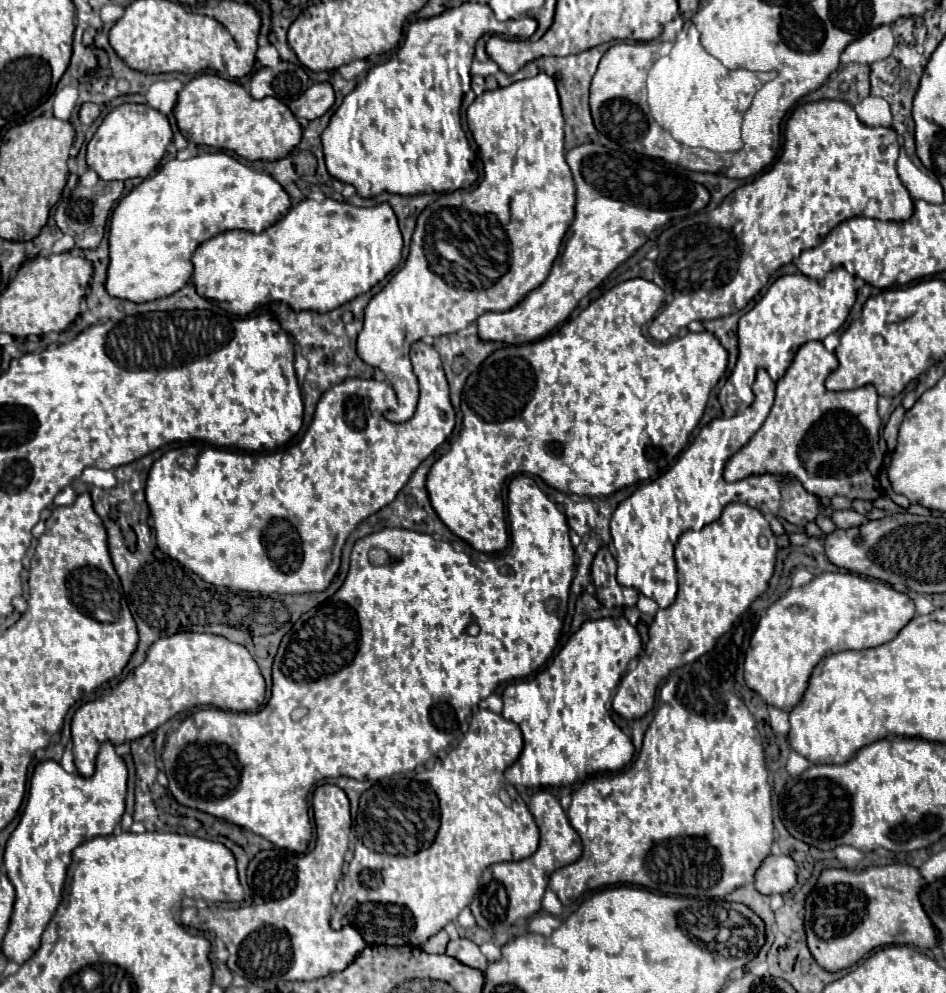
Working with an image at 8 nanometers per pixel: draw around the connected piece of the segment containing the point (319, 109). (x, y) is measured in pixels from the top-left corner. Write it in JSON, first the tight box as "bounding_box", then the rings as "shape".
{"bounding_box":[289,82,335,120],"shape":[[[329,82],[323,84],[313,84],[309,90],[305,90],[297,100],[289,104],[291,112],[295,118],[305,118],[305,120],[315,120],[321,118],[335,102],[335,94]]]}

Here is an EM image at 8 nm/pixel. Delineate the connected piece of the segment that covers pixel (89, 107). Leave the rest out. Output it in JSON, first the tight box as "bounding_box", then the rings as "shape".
{"bounding_box":[79,104,99,126],"shape":[[[83,104],[79,110],[79,120],[83,126],[91,126],[93,120],[99,116],[99,106],[97,104]]]}

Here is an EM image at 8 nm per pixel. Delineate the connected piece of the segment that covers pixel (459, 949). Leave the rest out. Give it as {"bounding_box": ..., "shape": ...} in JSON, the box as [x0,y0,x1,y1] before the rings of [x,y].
{"bounding_box":[447,938,487,970],"shape":[[[459,938],[459,940],[451,940],[449,946],[447,946],[447,954],[457,958],[459,962],[471,966],[471,968],[477,968],[477,970],[485,970],[487,968],[487,958],[481,954],[479,946],[473,944],[471,940],[467,938]]]}

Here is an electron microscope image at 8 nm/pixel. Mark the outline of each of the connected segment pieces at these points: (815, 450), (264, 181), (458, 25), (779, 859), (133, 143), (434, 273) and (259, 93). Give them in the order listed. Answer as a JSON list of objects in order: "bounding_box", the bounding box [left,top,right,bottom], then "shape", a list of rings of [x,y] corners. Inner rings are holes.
[{"bounding_box":[723,342,883,500],"shape":[[[807,342],[797,350],[789,370],[777,382],[775,404],[767,420],[727,462],[723,472],[727,482],[759,474],[777,474],[801,482],[815,496],[847,496],[851,500],[875,500],[881,496],[877,480],[883,460],[879,450],[879,396],[871,384],[847,392],[829,392],[825,378],[835,368],[835,354],[827,352],[821,342]],[[839,412],[849,416],[835,416]]]},{"bounding_box":[105,150,291,302],"shape":[[[222,150],[185,160],[175,157],[163,164],[157,174],[135,186],[115,206],[109,224],[109,270],[105,288],[111,296],[129,302],[149,302],[171,296],[189,282],[193,274],[191,254],[201,242],[227,230],[263,232],[279,218],[283,218],[289,206],[291,202],[287,192],[269,174],[255,172]]]},{"bounding_box":[321,2,537,198],"shape":[[[465,2],[435,18],[413,22],[407,30],[403,48],[397,52],[397,58],[375,66],[367,78],[345,96],[343,104],[331,116],[329,126],[321,134],[327,172],[345,184],[353,184],[361,198],[377,196],[381,192],[415,196],[475,185],[479,178],[477,154],[467,142],[459,110],[464,95],[471,89],[470,70],[476,42],[485,32],[529,38],[535,28],[537,22],[533,18],[499,22],[493,16],[493,10],[479,2]]]},{"bounding_box":[755,856,797,894],"shape":[[[767,856],[755,874],[761,894],[785,894],[797,884],[797,864],[791,856]]]},{"bounding_box":[87,104,173,180],"shape":[[[121,104],[117,108],[113,108],[101,122],[101,126],[97,128],[97,132],[93,134],[93,138],[87,144],[87,166],[91,170],[95,170],[99,174],[101,180],[129,180],[129,178],[145,178],[149,176],[155,166],[161,162],[167,144],[173,140],[173,132],[171,132],[171,124],[169,120],[149,108],[147,104]]]},{"bounding_box":[357,74,577,422],"shape":[[[537,74],[533,78],[513,82],[511,86],[481,94],[467,108],[467,124],[485,164],[483,182],[471,192],[463,192],[463,202],[459,204],[461,208],[453,208],[453,194],[443,194],[421,212],[405,266],[397,270],[385,288],[369,300],[365,308],[365,324],[357,338],[359,358],[369,366],[379,368],[397,394],[399,408],[384,413],[389,422],[407,422],[415,414],[419,400],[417,376],[411,370],[409,356],[403,354],[403,340],[409,350],[411,340],[425,334],[453,334],[467,328],[485,312],[511,310],[527,296],[527,292],[537,288],[547,278],[565,232],[575,216],[577,192],[563,148],[565,122],[555,80],[551,76]]]},{"bounding_box":[249,68,277,100],"shape":[[[261,68],[261,70],[255,72],[253,78],[251,78],[249,94],[251,94],[255,100],[267,98],[267,96],[277,96],[277,94],[275,94],[275,88],[273,88],[275,78],[277,78],[277,70],[273,70],[273,68]]]}]

